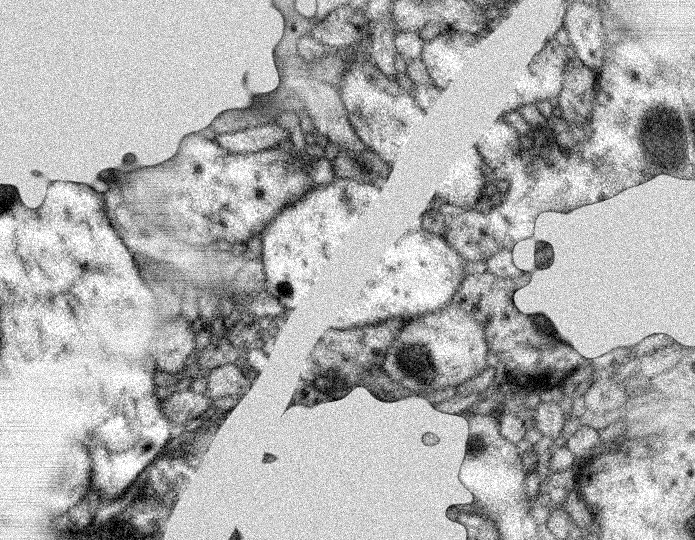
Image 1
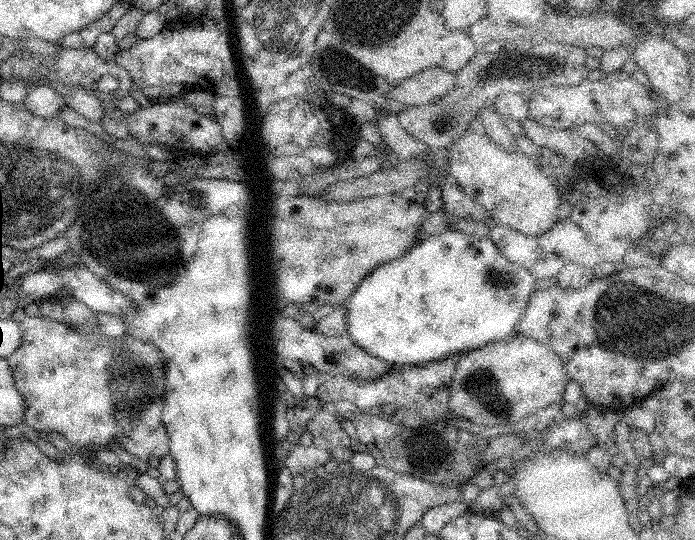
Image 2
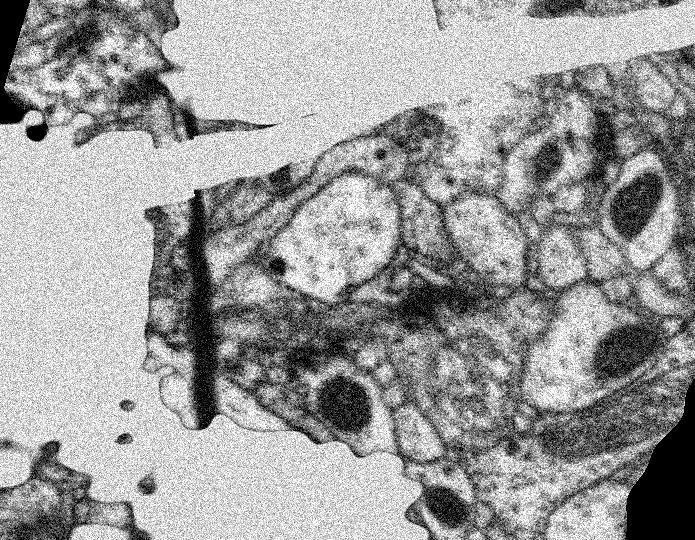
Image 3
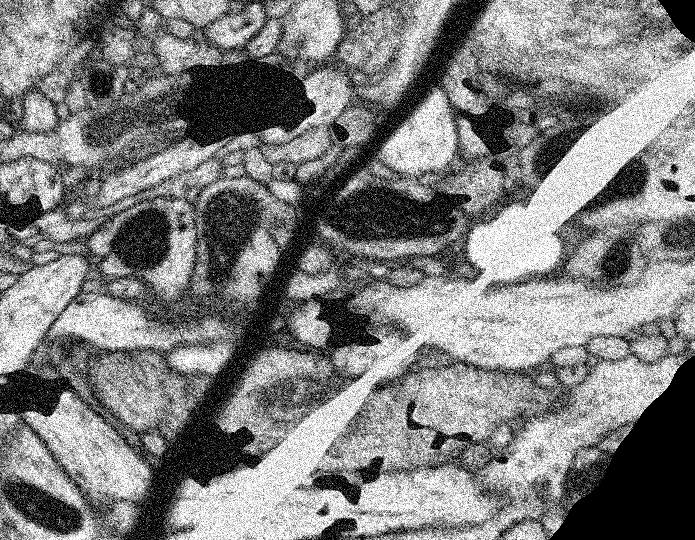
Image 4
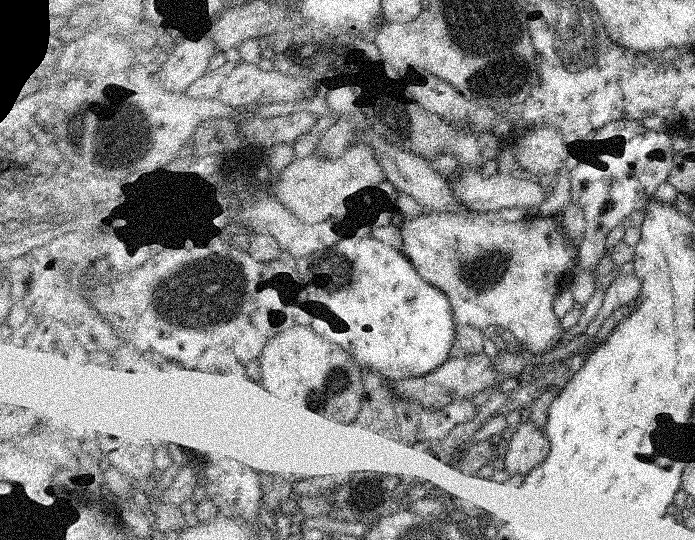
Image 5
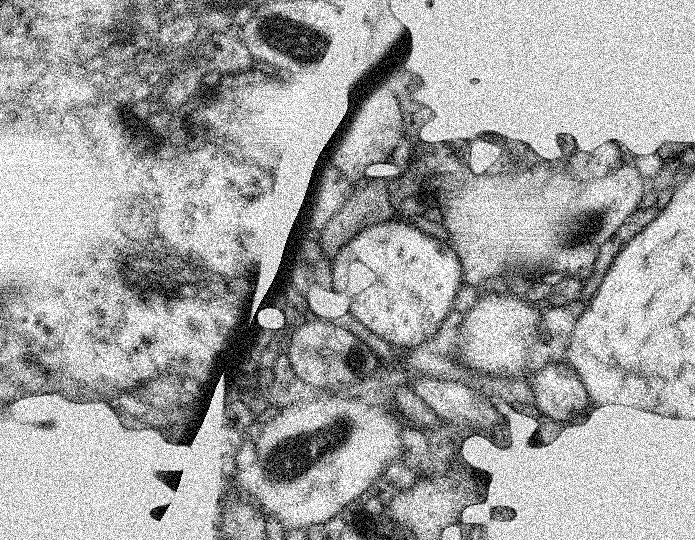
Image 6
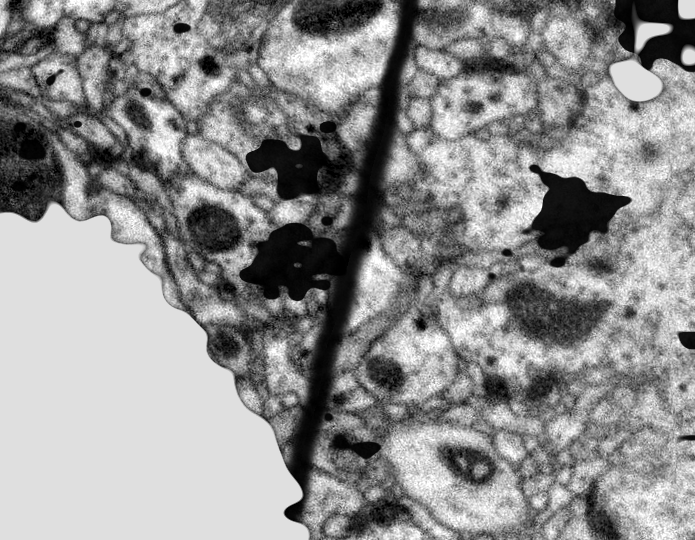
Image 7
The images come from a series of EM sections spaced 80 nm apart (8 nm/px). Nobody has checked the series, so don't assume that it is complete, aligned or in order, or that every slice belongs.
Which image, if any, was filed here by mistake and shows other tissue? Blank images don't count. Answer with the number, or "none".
4

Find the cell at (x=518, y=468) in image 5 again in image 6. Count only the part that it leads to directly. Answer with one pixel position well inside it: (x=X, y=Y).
(x=559, y=392)

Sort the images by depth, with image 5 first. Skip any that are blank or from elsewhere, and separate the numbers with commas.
5, 2, 1, 7, 3, 6

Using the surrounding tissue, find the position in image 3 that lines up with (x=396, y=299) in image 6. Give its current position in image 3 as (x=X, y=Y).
(x=322, y=242)

